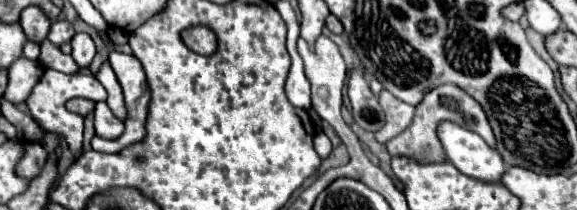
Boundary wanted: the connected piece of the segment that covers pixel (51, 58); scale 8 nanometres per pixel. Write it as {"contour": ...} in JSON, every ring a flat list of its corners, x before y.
{"contour":[[44,40,42,46,40,46,38,62,44,68,68,68,68,74,76,74,80,70,72,56,66,56,62,52,56,52,56,46,52,46,48,40]]}

